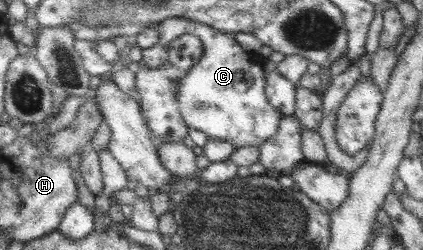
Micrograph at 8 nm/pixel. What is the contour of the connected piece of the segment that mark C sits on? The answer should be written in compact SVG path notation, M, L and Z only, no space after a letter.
M183 17L167 18L158 31L159 43L138 51L138 56L151 69L168 63L171 42L179 35L193 34L202 41L202 56L178 81L179 110L187 127L205 133L208 138L229 142L237 148L258 146L276 134L284 116L267 102L264 94L265 69L257 55L243 50L227 33Z

